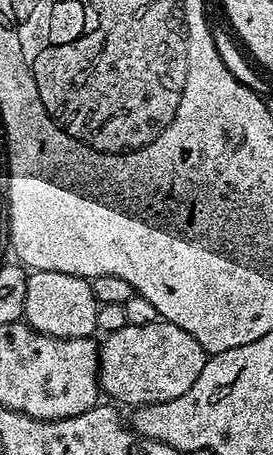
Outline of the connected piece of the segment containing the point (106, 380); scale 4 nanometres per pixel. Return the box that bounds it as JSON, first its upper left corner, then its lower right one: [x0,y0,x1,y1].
[98,318,207,406]

